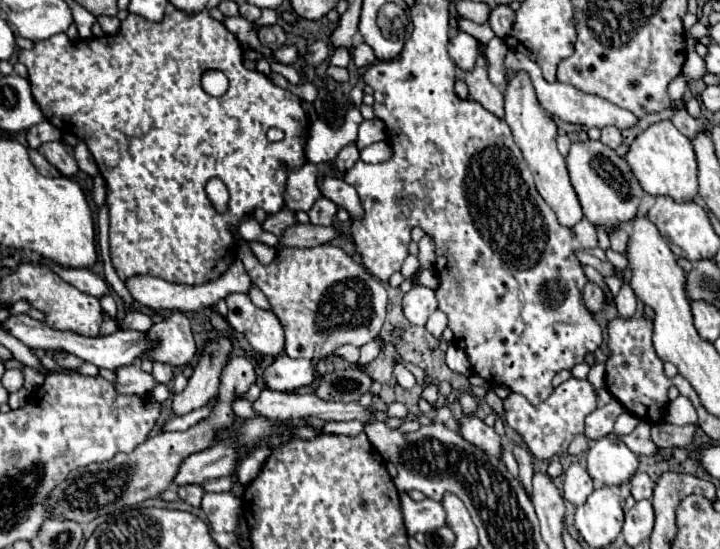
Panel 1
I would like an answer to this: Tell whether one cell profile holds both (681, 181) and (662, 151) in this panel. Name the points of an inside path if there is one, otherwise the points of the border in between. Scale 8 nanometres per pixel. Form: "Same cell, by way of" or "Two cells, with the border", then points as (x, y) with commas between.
Same cell, by way of (678, 161)

